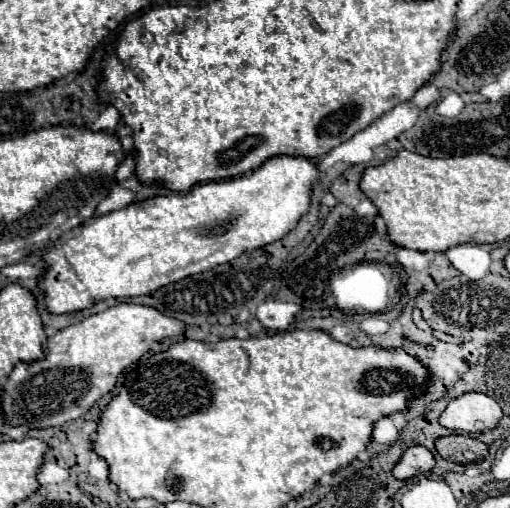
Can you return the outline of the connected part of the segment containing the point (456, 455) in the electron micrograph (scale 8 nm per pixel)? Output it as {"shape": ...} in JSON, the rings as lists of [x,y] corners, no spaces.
{"shape":[[[449,435],[449,437],[439,437],[437,443],[437,453],[453,463],[467,463],[463,453],[473,451],[477,455],[477,461],[483,461],[489,455],[489,449],[485,443],[477,441],[471,435]]]}

